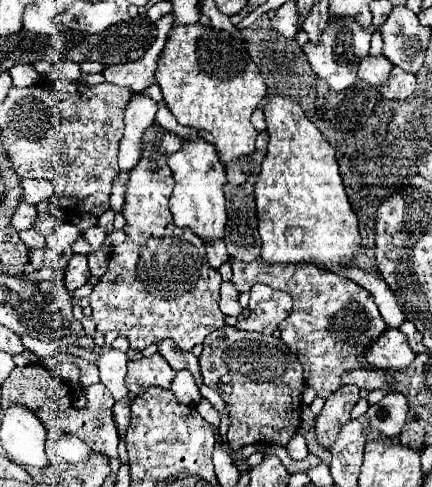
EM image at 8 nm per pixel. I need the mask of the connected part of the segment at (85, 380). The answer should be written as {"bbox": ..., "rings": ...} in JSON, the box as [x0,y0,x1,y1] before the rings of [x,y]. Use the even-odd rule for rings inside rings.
{"bbox":[75,358,99,388],"rings":[[[77,358],[75,364],[77,364],[79,370],[81,370],[81,386],[83,386],[83,388],[99,382],[99,372],[97,372],[97,366],[95,366],[95,364],[89,364],[89,362],[83,360],[83,358]]]}

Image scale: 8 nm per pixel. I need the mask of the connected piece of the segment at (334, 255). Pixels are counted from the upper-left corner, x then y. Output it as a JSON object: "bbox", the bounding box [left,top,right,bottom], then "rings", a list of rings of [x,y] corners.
{"bbox":[255,92,361,264],"rings":[[[267,92],[267,102],[263,106],[263,114],[267,116],[269,146],[267,146],[267,154],[261,164],[259,178],[255,182],[261,258],[271,264],[275,264],[275,262],[283,262],[283,264],[299,264],[299,262],[351,264],[353,256],[359,250],[359,242],[361,242],[359,226],[357,226],[359,222],[347,200],[333,146],[323,138],[319,128],[305,116],[303,108],[287,96]]]}

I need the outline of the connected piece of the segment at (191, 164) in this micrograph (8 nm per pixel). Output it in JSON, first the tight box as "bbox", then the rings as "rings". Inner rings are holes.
{"bbox":[167,138,227,238],"rings":[[[183,138],[183,146],[173,152],[167,160],[175,190],[169,200],[169,210],[173,214],[173,220],[179,228],[187,226],[191,228],[199,238],[223,238],[227,212],[225,212],[225,198],[223,198],[223,184],[225,184],[225,170],[221,160],[217,158],[215,146],[209,144],[203,138]]]}

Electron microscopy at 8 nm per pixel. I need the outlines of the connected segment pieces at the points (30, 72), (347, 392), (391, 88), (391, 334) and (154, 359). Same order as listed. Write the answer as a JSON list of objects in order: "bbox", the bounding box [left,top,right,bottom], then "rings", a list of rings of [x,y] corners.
[{"bbox":[9,64,39,86],"rings":[[[21,64],[21,66],[13,66],[9,70],[11,74],[11,80],[13,80],[13,86],[33,86],[39,82],[39,74],[35,72],[33,66],[27,66],[27,64]]]},{"bbox":[315,384,359,448],"rings":[[[355,384],[349,386],[341,386],[337,392],[333,392],[323,406],[323,412],[319,414],[317,422],[315,422],[315,432],[319,442],[329,448],[333,444],[333,440],[321,440],[323,438],[335,438],[341,430],[341,426],[345,426],[351,420],[351,408],[357,404],[359,400],[359,388]]]},{"bbox":[381,66,415,100],"rings":[[[397,66],[391,70],[389,80],[381,86],[381,96],[387,100],[405,100],[413,92],[415,92],[415,76]]]},{"bbox":[365,328,415,368],"rings":[[[387,328],[365,352],[365,360],[377,368],[407,368],[415,354],[409,348],[407,336],[397,328]]]},{"bbox":[125,354,175,396],"rings":[[[153,354],[149,358],[141,358],[141,360],[127,364],[125,384],[131,394],[139,396],[139,394],[147,392],[149,386],[167,390],[171,386],[173,378],[175,378],[175,370],[163,360],[163,356]]]}]

